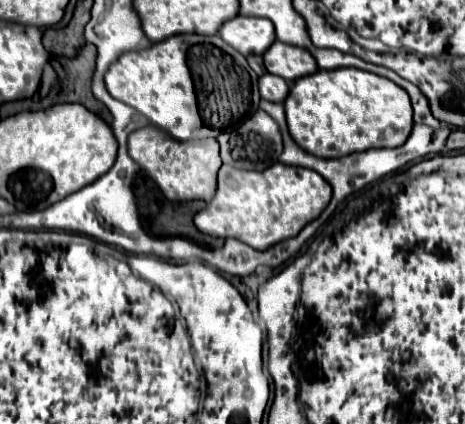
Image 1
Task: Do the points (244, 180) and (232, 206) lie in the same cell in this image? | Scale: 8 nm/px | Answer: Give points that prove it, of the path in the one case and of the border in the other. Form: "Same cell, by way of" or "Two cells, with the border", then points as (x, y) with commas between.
Same cell, by way of (241, 193)

